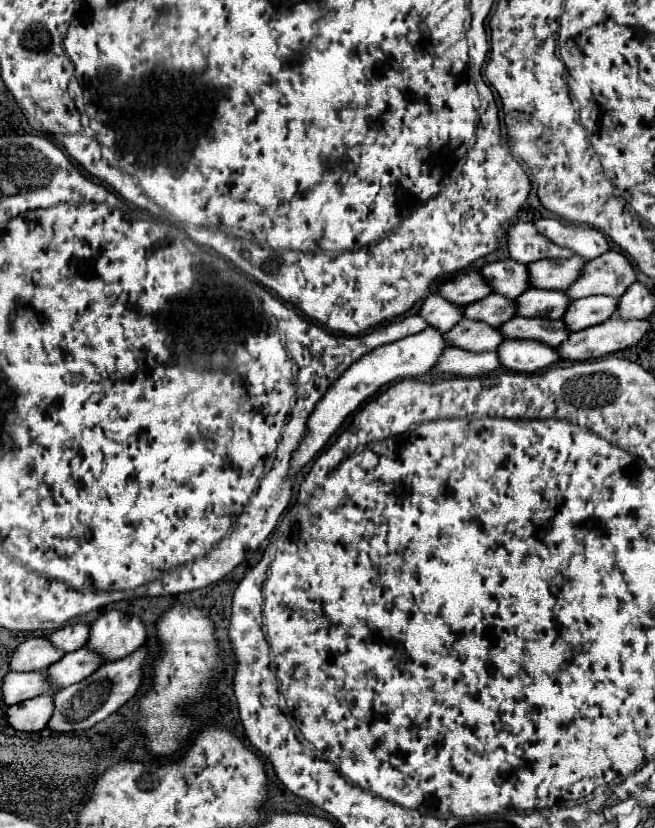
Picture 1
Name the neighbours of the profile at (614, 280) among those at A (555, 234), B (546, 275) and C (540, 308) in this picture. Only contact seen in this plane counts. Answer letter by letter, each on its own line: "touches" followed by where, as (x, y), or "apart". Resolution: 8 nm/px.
A: touches (599, 255)
B: touches (579, 275)
C: touches (569, 295)

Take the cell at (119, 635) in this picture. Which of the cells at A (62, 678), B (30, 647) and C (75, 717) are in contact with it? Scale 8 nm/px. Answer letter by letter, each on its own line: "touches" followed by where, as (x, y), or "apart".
A: touches (97, 651)
B: apart
C: touches (125, 655)

